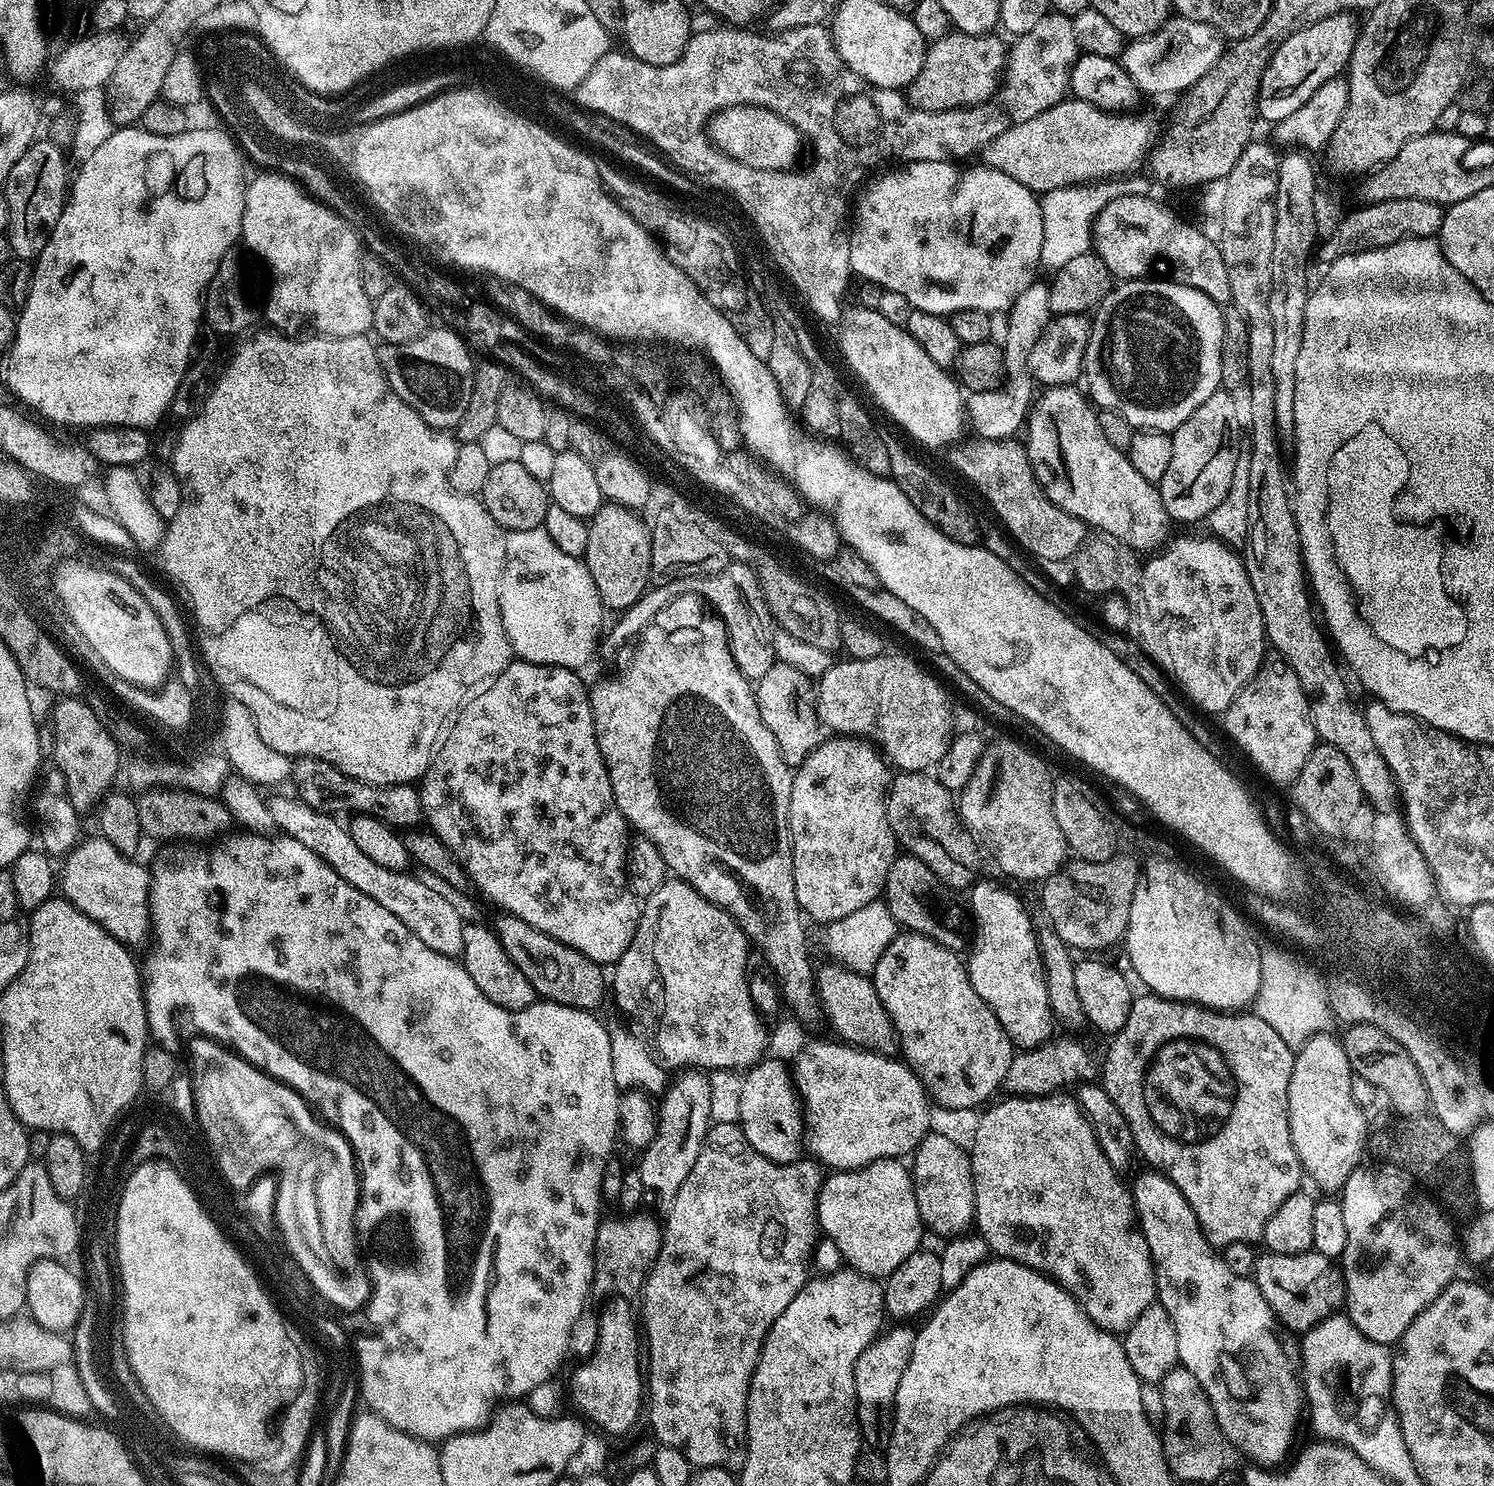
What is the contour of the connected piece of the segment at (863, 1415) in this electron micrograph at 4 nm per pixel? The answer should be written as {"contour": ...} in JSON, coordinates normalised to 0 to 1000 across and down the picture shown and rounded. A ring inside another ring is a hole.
{"contour":[[[608,892],[595,893],[590,896],[577,911],[574,911],[574,917],[572,919],[572,938],[573,939],[573,956],[576,960],[578,971],[581,973],[594,972],[597,965],[597,954],[600,947],[601,930],[604,930],[604,925],[609,917],[610,906],[613,902],[613,896]]]}

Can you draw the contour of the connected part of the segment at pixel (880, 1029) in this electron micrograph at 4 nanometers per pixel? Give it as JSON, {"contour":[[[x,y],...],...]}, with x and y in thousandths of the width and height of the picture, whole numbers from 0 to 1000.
{"contour":[[[565,650],[552,651],[548,654],[548,670],[553,684],[557,686],[563,701],[576,707],[597,709],[600,707],[601,701],[596,685],[593,682],[590,674],[580,656],[572,654]]]}

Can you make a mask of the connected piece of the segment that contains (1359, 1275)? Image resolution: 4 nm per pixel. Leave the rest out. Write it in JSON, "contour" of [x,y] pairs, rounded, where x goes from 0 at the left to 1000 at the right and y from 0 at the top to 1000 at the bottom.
{"contour":[[[924,783],[921,789],[906,787],[904,793],[901,793],[896,809],[901,819],[901,841],[898,846],[901,885],[909,895],[912,895],[912,898],[914,898],[914,900],[917,900],[917,903],[934,905],[948,884],[975,861],[975,853],[977,848],[979,851],[978,835],[973,830],[969,829],[969,824],[961,818],[961,813],[945,802],[945,797],[934,789],[933,784],[928,786]]]}

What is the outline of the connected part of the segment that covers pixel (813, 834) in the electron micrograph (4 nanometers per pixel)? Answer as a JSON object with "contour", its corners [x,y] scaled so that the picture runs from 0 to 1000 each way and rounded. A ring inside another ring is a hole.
{"contour":[[[560,494],[556,497],[558,498],[552,497],[544,506],[541,507],[541,509],[532,517],[530,523],[529,545],[527,546],[527,555],[530,562],[530,577],[531,577],[531,599],[535,608],[535,612],[539,617],[544,616],[546,619],[552,619],[551,620],[563,619],[566,615],[572,615],[572,612],[577,612],[577,610],[587,608],[592,600],[592,594],[597,579],[601,575],[600,563],[594,552],[596,519],[594,520],[595,515],[593,513],[592,509],[580,497],[574,497],[570,494]]]}

